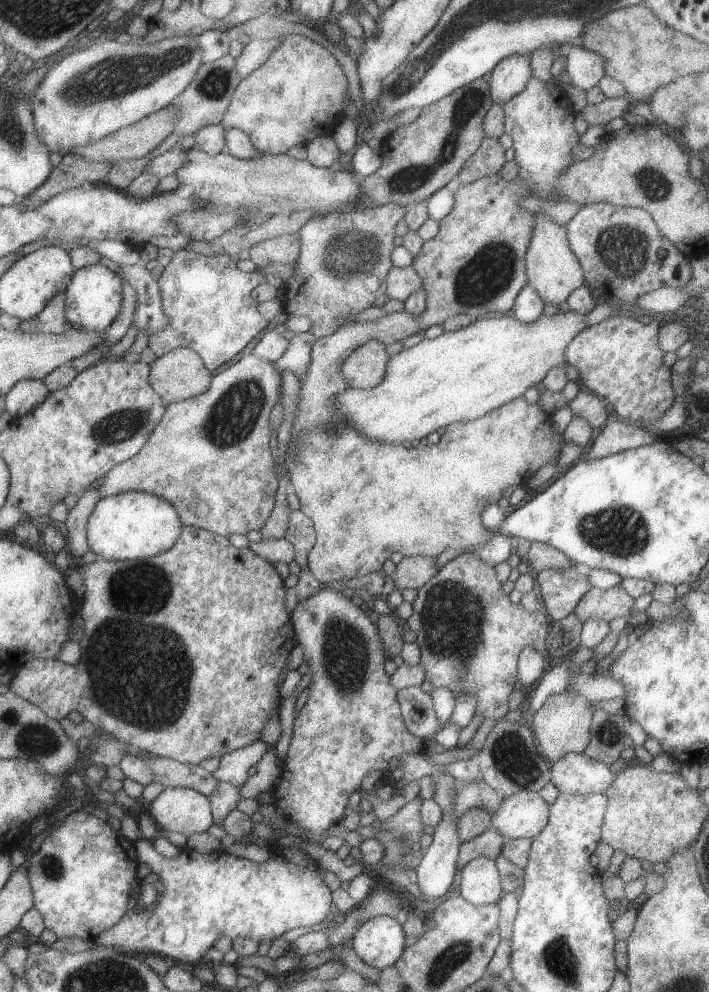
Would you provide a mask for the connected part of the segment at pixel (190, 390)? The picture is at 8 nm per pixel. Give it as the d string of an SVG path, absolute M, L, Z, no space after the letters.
M183 347L156 357L149 366L147 375L149 386L161 397L164 405L201 394L207 390L212 377L202 363L201 357L196 352Z

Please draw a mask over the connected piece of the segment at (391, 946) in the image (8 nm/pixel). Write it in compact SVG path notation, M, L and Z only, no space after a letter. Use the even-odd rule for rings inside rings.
M377 915L358 926L350 946L365 964L381 971L395 964L406 946L406 936L393 917Z

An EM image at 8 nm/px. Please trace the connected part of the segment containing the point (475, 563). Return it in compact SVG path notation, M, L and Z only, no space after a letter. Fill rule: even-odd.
M461 551L457 553L451 560L444 563L441 568L421 587L417 589L417 595L412 602L412 613L407 617L406 622L409 629L416 634L417 646L420 650L420 662L425 669L424 679L428 680L433 687L445 686L448 688L454 698L466 696L467 693L474 694L477 699L476 712L483 714L483 719L493 718L495 720L503 718L507 710L507 696L511 694L511 690L515 688L515 680L518 679L516 664L519 653L524 646L536 648L543 656L547 656L546 652L546 636L549 630L547 616L542 611L527 612L519 603L512 603L506 594L501 591L500 582L495 577L493 567L489 566L484 560L479 560L477 555L471 551Z

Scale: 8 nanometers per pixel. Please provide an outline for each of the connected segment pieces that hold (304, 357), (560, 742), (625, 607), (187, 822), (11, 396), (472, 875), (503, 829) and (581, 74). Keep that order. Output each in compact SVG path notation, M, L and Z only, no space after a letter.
M309 331L295 333L288 341L284 353L272 363L273 369L279 373L290 370L299 378L309 364L310 350L315 339Z
M565 689L545 699L537 712L527 716L527 723L535 734L538 751L552 764L567 753L582 753L590 741L590 722L594 709L585 697Z
M620 583L608 589L591 587L575 605L573 612L582 624L588 618L596 618L609 622L613 618L621 618L632 610L634 598L629 596Z
M165 787L150 803L147 812L167 832L179 832L185 837L193 833L202 833L213 824L209 799L200 792L187 787Z
M21 379L15 382L4 396L4 410L11 419L27 414L48 395L42 379Z
M487 857L470 860L461 870L460 897L473 906L496 903L503 894L494 861Z
M519 791L517 794L502 798L502 803L491 815L492 828L509 840L532 839L543 830L549 818L548 804L531 791Z
M575 43L564 49L568 77L571 84L588 91L605 75L604 58Z

